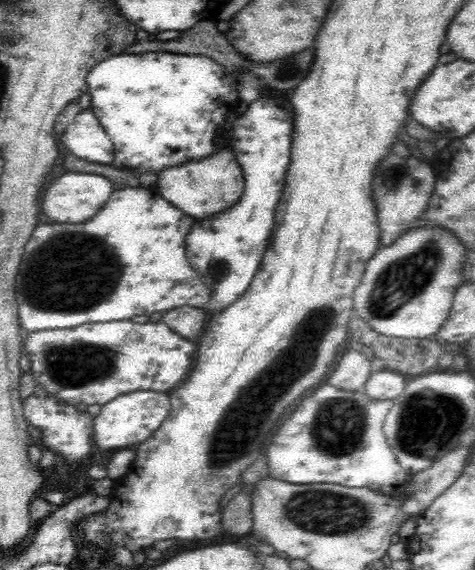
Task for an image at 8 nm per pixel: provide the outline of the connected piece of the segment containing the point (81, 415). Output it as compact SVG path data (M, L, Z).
M37 385L35 390L23 399L23 416L25 420L42 431L43 447L53 451L66 463L74 463L90 453L92 449L93 417L89 412L80 412L76 407L48 394L42 386Z

